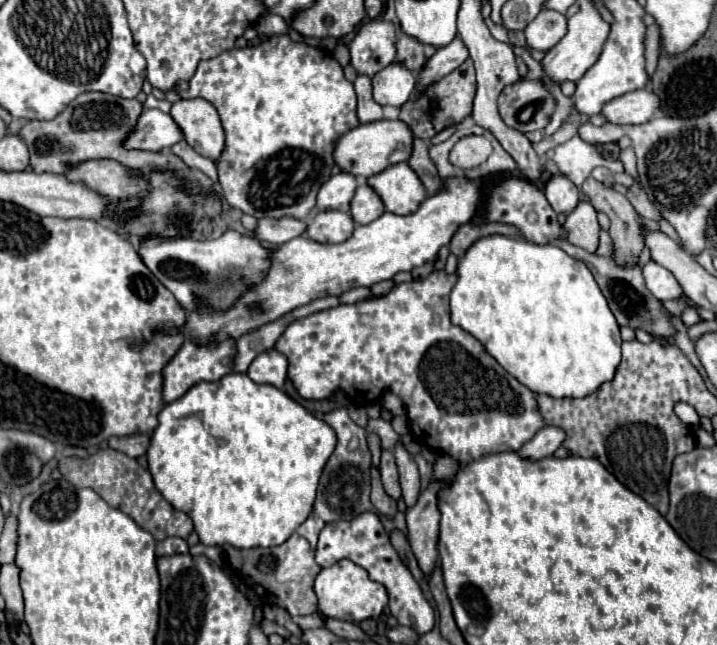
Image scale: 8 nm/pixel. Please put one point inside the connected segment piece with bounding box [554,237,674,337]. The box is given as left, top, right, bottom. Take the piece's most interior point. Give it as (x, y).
(624, 289)

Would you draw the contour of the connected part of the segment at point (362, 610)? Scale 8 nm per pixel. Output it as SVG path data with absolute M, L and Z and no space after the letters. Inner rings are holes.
M342 559L336 565L322 569L314 581L314 591L318 597L318 611L324 617L334 617L342 621L360 623L370 617L380 617L384 607L388 605L388 593L382 583L370 579L368 571L350 559Z

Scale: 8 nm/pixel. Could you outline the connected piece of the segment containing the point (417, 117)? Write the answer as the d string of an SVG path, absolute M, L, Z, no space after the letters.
M466 59L462 63L462 67L454 69L450 75L446 75L438 83L430 85L418 99L414 99L414 101L410 99L408 103L404 103L400 107L400 121L404 121L410 127L410 131L414 133L414 137L422 139L424 143L430 143L430 139L436 133L440 133L444 127L456 125L456 123L464 121L470 115L474 91L476 91L474 65L472 65L472 59Z

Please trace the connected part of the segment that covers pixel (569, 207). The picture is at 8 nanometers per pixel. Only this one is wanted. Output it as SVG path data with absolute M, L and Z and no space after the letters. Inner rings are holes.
M554 175L548 183L546 183L546 199L552 205L552 209L560 215L570 215L576 205L580 203L580 191L576 189L576 185L564 177L564 175Z

